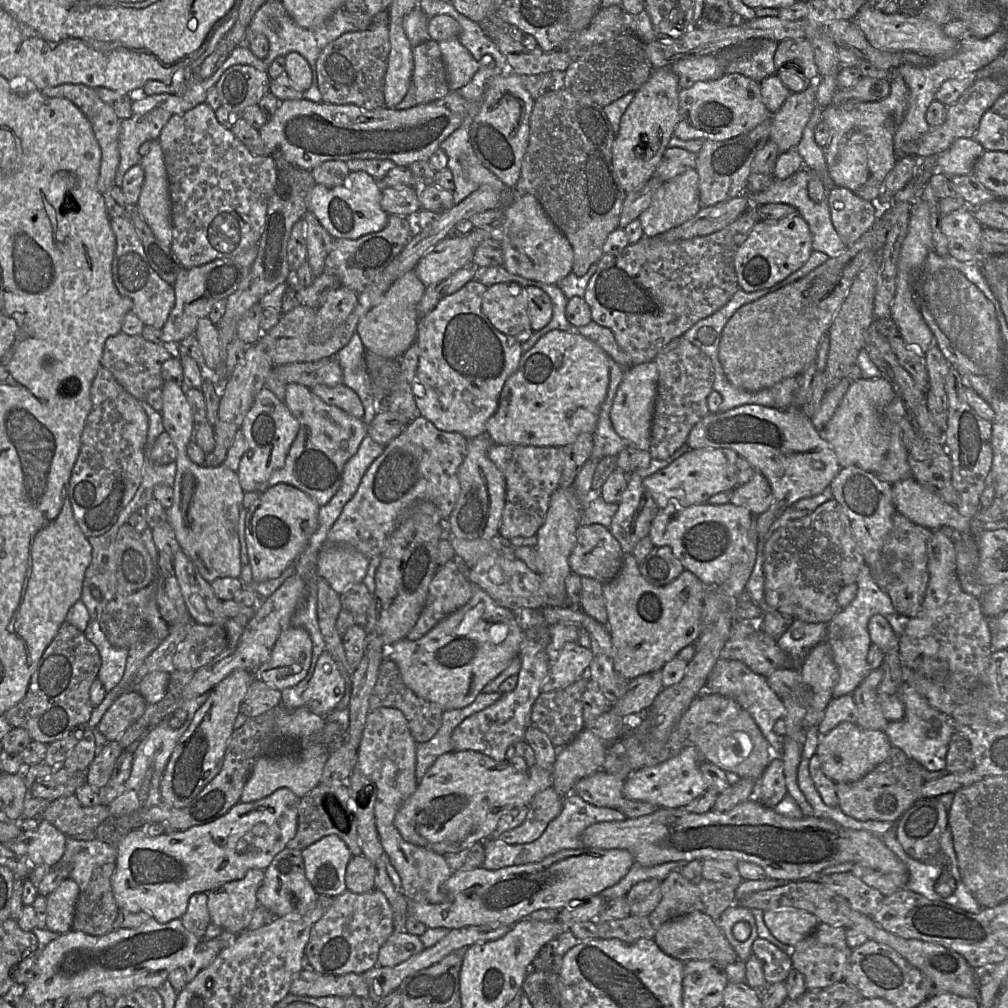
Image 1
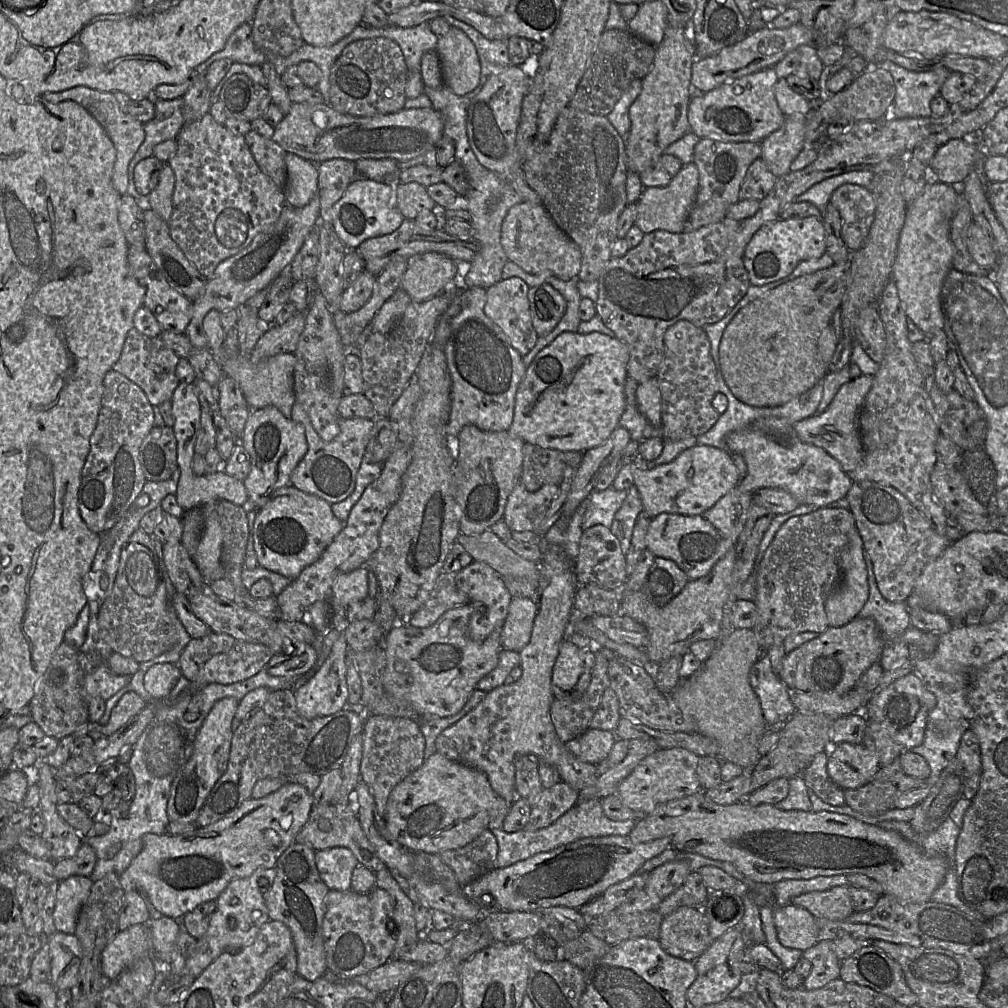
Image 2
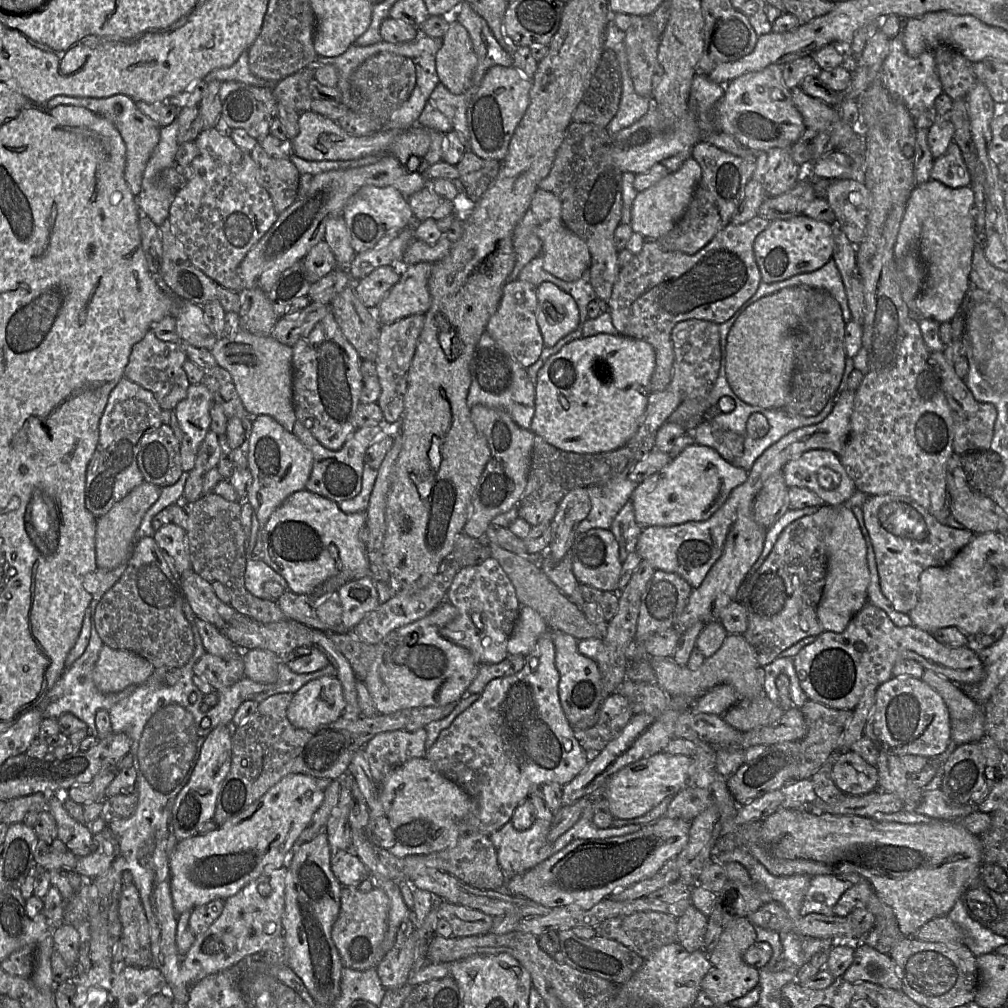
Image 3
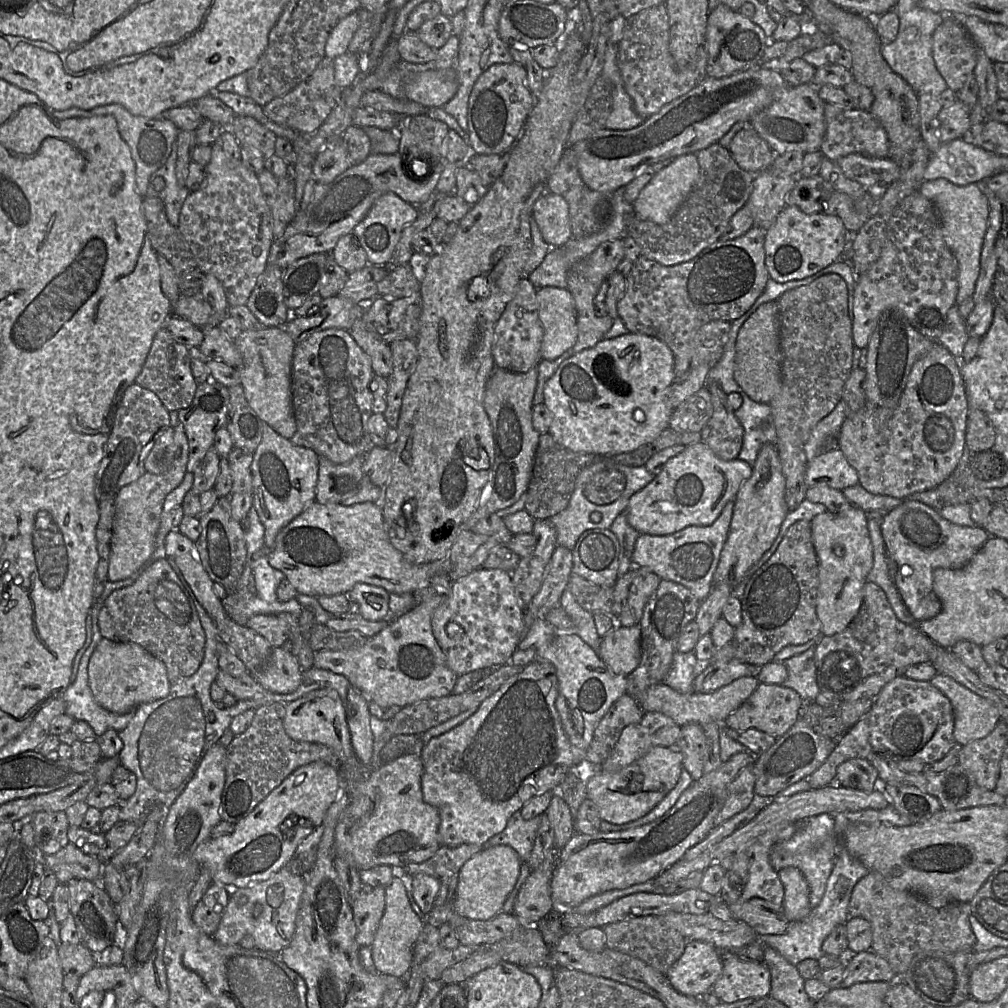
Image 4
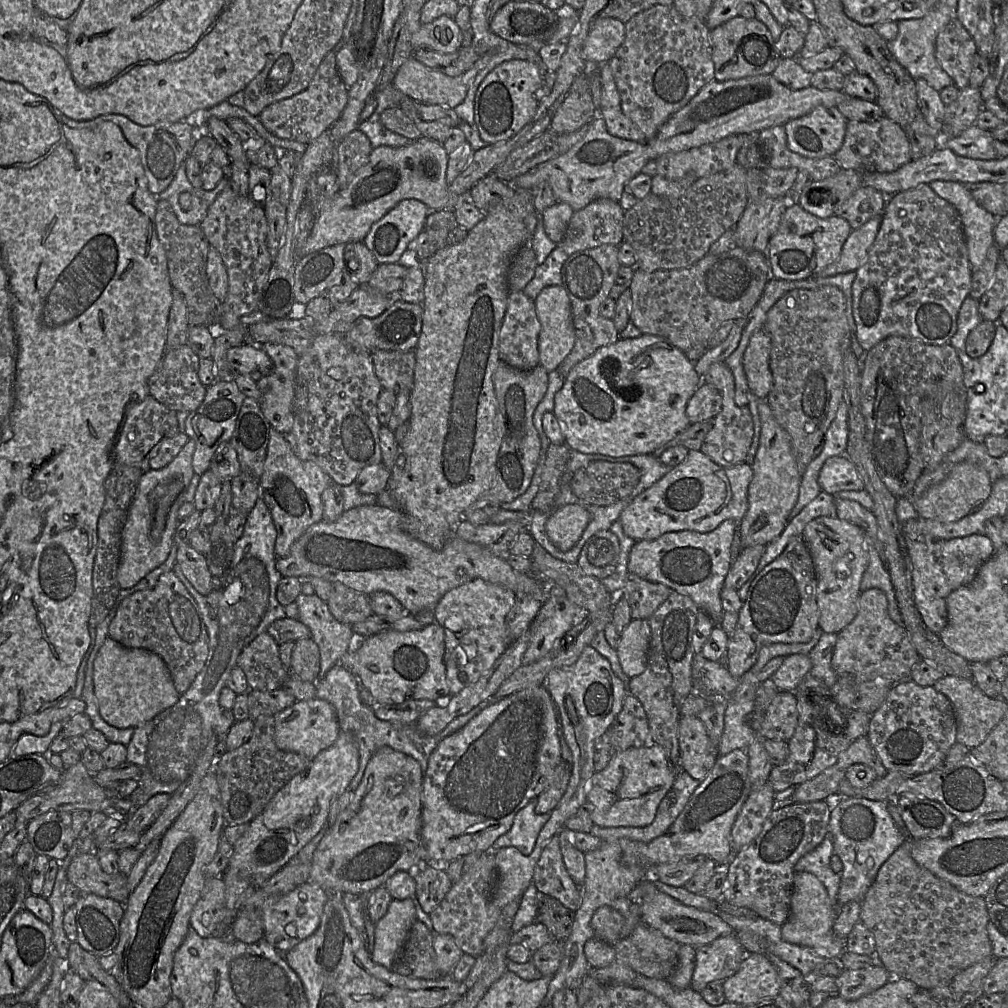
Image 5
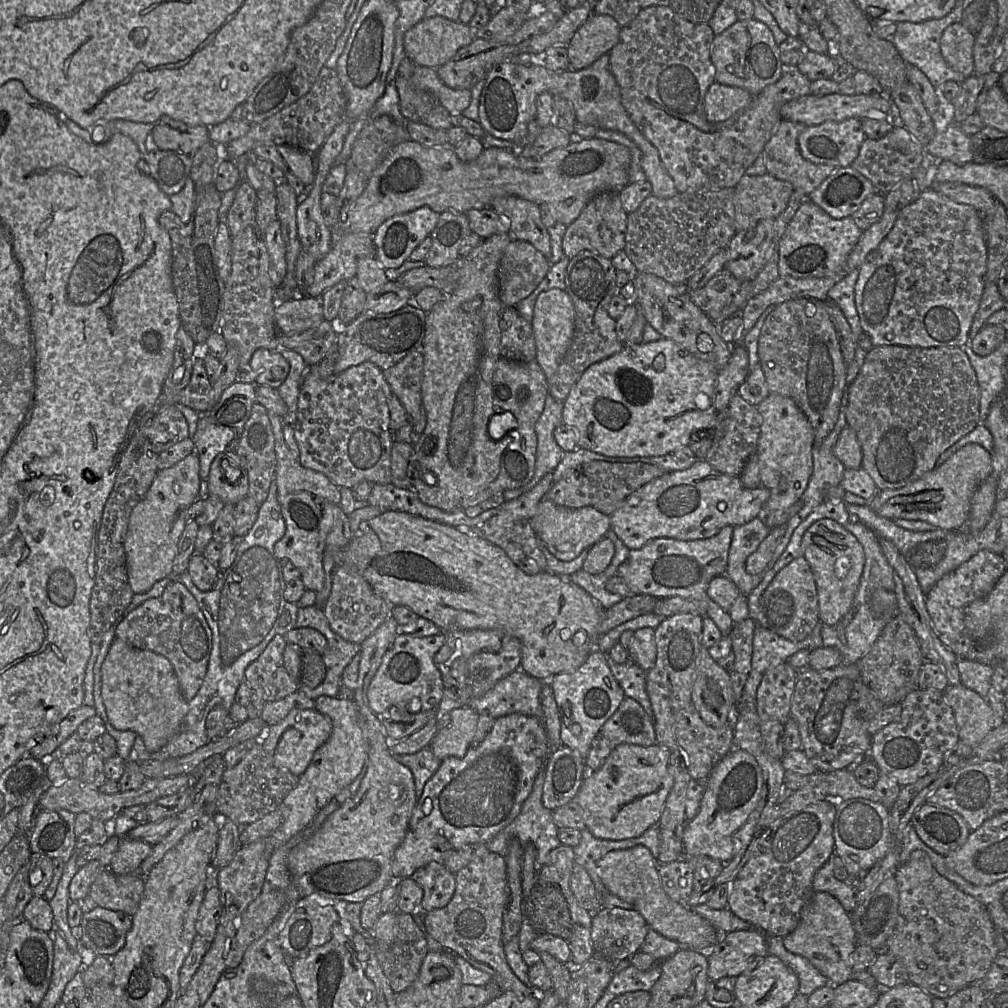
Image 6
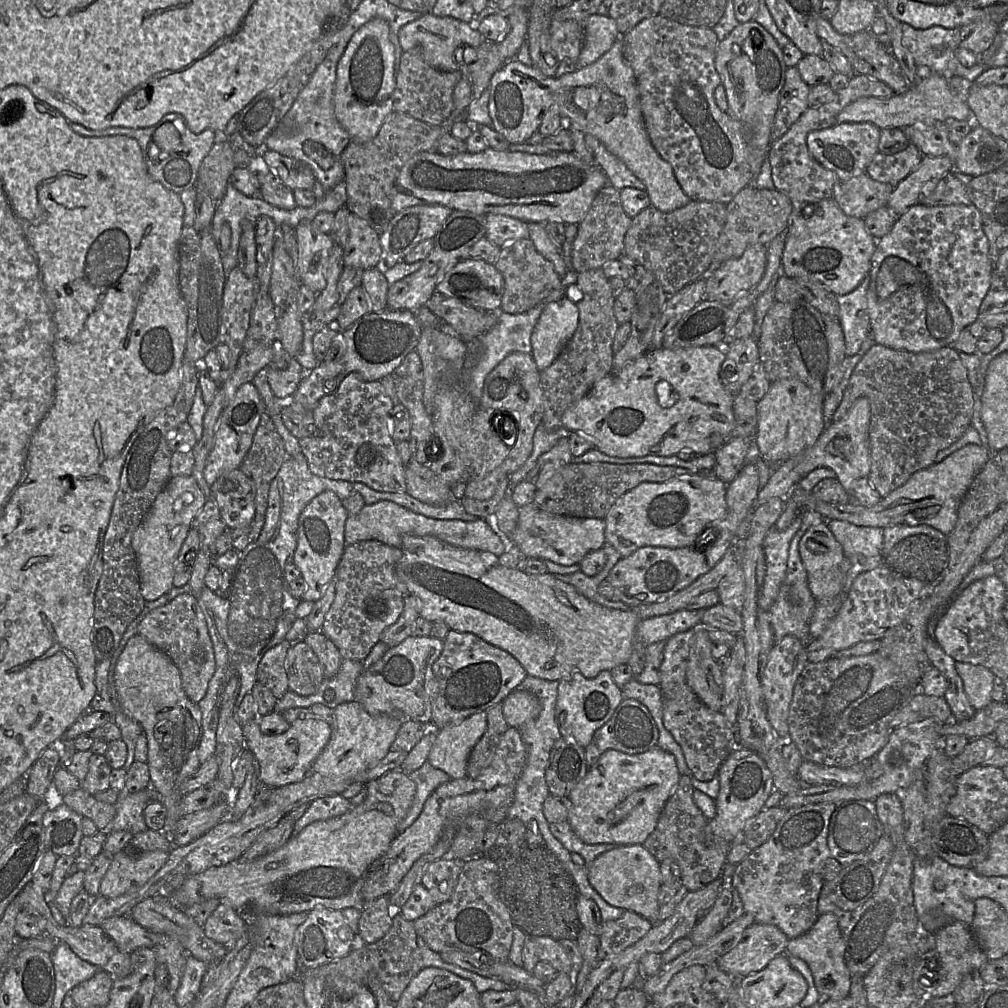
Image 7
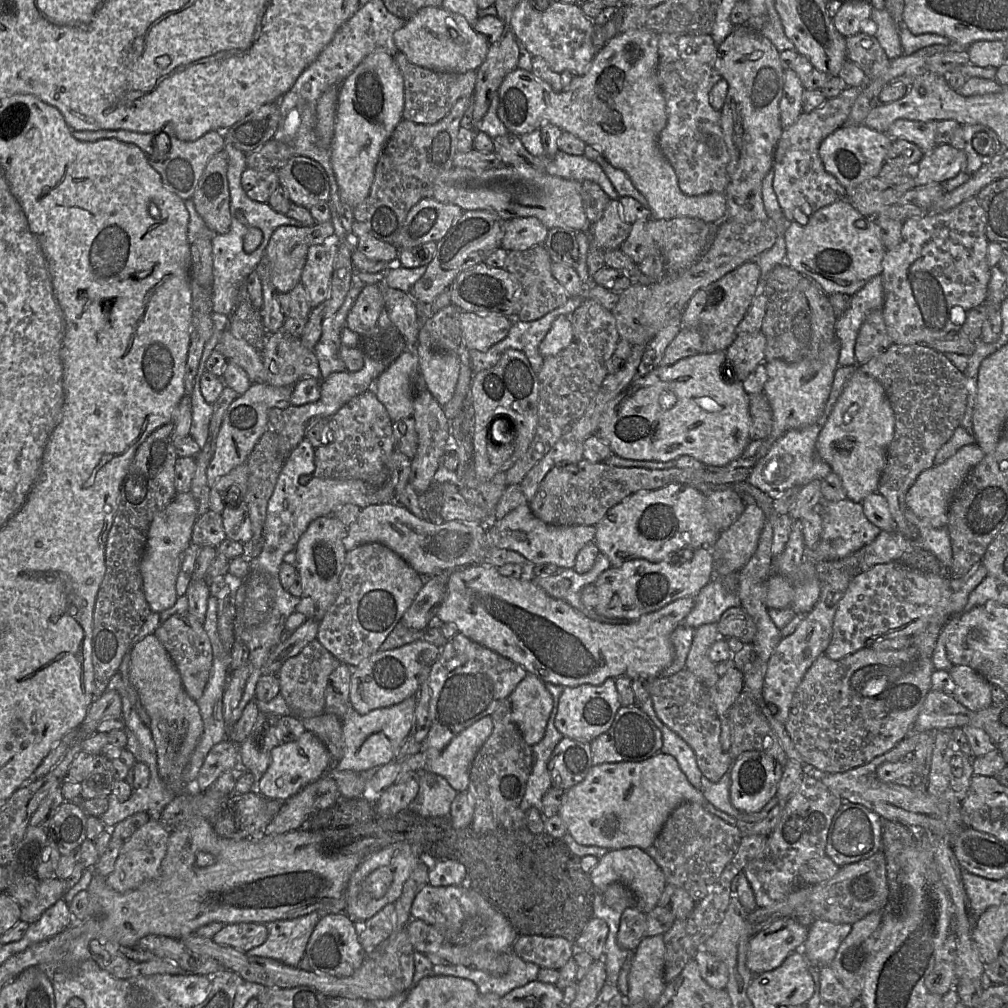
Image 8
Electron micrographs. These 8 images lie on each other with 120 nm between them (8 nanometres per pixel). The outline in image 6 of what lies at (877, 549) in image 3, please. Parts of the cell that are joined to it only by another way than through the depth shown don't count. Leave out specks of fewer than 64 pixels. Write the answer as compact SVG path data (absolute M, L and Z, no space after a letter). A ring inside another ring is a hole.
M980 550L968 561L942 577L926 594L926 609L937 636L959 659L967 659L966 655L969 650L976 648L976 644L968 636L965 628L965 607L987 596L1006 570L1001 555L988 550Z

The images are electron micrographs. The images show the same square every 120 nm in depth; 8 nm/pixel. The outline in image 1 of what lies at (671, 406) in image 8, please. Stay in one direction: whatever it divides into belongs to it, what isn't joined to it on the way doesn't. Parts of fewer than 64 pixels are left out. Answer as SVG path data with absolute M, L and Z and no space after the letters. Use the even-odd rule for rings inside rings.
M551 330L523 353L518 369L505 382L485 435L496 444L564 447L582 433L593 434L610 379L608 354L580 334Z

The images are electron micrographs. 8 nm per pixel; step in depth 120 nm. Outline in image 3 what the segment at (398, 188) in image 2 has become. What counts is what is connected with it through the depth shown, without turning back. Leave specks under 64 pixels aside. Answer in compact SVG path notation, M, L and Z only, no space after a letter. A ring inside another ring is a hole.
M429 184L407 200L416 221L439 220L455 212L453 202L433 192Z

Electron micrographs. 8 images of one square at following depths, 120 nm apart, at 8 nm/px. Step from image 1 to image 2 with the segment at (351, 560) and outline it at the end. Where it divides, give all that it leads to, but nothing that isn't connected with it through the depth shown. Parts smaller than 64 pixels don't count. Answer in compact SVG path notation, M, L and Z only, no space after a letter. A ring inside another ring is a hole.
M365 567L340 574L331 587L331 597L344 609L367 596L369 596L368 569Z

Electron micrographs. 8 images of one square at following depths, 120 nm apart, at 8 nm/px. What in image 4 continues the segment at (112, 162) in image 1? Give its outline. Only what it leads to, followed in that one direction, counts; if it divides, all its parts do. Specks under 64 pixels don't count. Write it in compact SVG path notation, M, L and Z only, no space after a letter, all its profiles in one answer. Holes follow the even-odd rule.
M109 104L104 106L98 106L90 110L83 110L80 108L69 108L67 110L87 111L87 113L84 113L84 116L74 116L74 117L92 117L92 116L104 116L104 115L112 115L115 117L120 136L129 146L131 151L131 156L135 162L137 192L142 197L146 197L146 192L149 186L150 177L155 171L157 171L159 168L165 165L167 159L171 154L172 146L177 140L177 135L180 131L179 128L170 120L164 118L146 118L143 116L133 115L120 104Z

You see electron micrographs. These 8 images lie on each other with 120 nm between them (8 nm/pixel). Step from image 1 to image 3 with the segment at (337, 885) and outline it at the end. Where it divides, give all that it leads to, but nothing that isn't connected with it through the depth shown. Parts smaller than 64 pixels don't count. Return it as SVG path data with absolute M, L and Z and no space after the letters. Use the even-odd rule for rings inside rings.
M341 850L333 854L331 869L341 885L346 887L357 887L369 877L367 867L352 850Z

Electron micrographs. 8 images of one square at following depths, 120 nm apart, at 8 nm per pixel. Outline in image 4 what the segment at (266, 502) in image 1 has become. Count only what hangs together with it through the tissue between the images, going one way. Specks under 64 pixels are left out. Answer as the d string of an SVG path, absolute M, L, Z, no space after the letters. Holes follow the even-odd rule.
M363 502L352 506L311 503L300 515L279 531L272 549L268 549L270 565L282 572L298 594L314 597L346 594L358 583L384 588L389 593L414 593L435 582L450 581L449 559L416 565L405 559L389 539L380 504Z

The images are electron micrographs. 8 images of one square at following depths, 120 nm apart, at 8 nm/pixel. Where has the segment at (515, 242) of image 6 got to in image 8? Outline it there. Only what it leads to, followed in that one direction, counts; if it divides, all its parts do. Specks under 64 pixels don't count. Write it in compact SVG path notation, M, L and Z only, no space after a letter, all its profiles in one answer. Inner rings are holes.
M544 244L533 246L526 250L510 250L504 269L514 275L521 285L520 310L517 315L523 321L533 321L547 313L563 306L570 294L553 276L552 259Z

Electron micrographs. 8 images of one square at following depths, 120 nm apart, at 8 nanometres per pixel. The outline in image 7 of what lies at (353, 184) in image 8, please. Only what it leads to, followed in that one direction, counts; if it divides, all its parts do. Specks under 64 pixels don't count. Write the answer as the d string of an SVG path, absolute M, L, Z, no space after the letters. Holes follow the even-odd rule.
M374 18L359 28L351 37L340 58L336 70L334 110L340 125L348 132L351 141L366 143L378 134L382 124L393 109L393 93L396 87L394 45L389 39L389 24L382 18Z

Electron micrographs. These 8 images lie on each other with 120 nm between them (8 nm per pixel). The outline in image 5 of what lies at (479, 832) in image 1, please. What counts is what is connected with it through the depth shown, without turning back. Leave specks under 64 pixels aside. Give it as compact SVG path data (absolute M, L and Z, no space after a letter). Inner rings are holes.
M390 746L379 748L346 808L318 843L308 883L324 890L362 895L372 892L398 871L423 865L421 800L423 773L413 757Z

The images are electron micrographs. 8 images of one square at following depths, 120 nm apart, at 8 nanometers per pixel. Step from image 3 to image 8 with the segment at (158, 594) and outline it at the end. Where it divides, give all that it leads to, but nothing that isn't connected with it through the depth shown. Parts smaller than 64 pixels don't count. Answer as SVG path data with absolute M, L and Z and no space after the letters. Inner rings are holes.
M189 611L176 613L154 632L177 668L186 693L197 701L203 694L212 668L213 652L204 626Z

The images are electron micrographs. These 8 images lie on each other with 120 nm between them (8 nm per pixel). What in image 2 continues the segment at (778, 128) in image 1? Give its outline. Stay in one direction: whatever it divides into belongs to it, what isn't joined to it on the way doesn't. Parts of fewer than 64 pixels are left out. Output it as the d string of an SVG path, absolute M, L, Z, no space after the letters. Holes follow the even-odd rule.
M787 116L783 125L762 141L761 158L777 177L788 174L793 160L804 148L807 117Z

